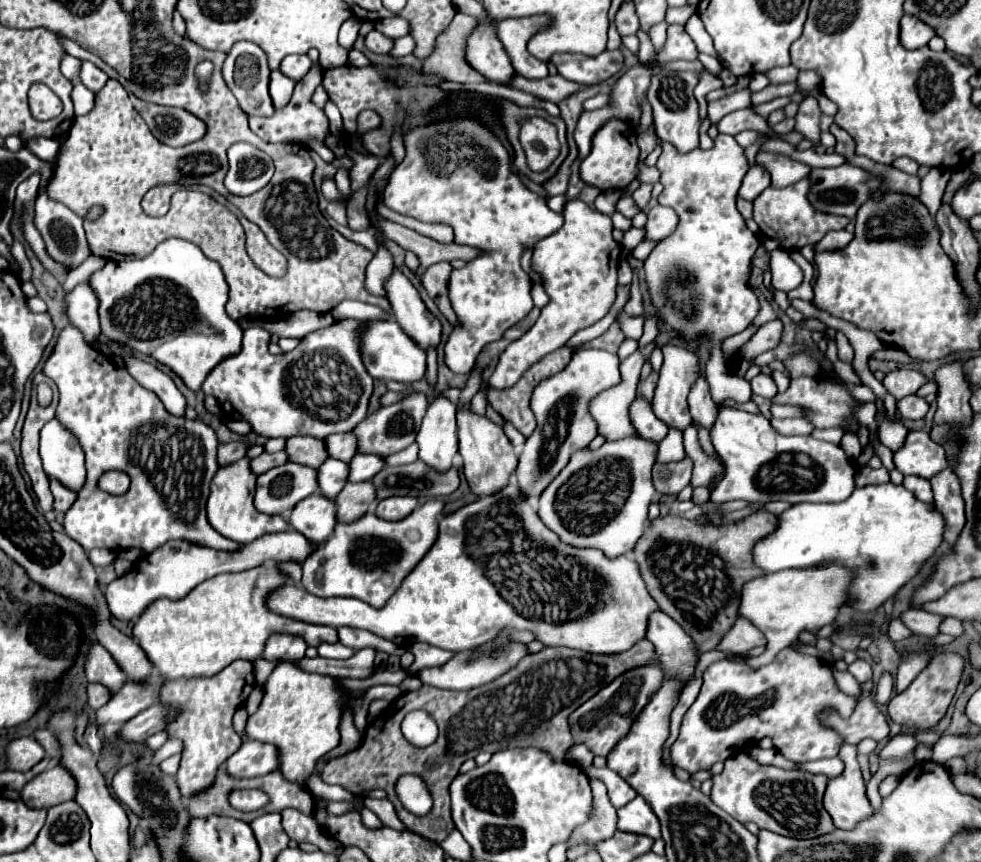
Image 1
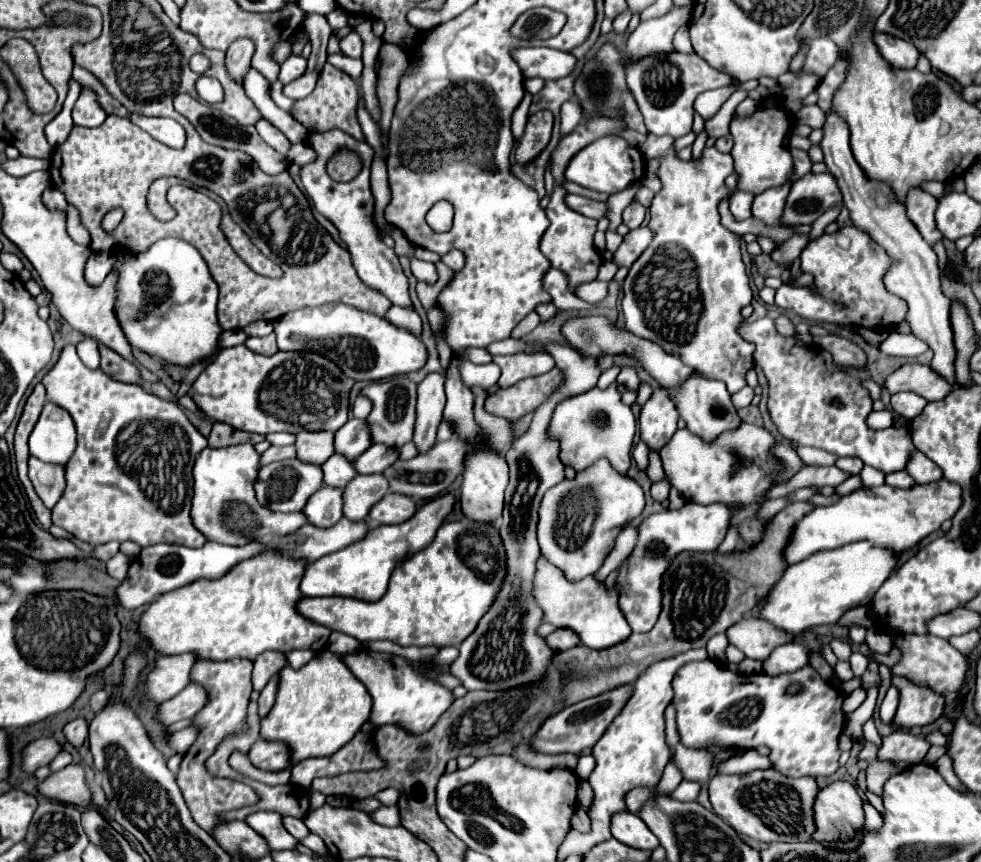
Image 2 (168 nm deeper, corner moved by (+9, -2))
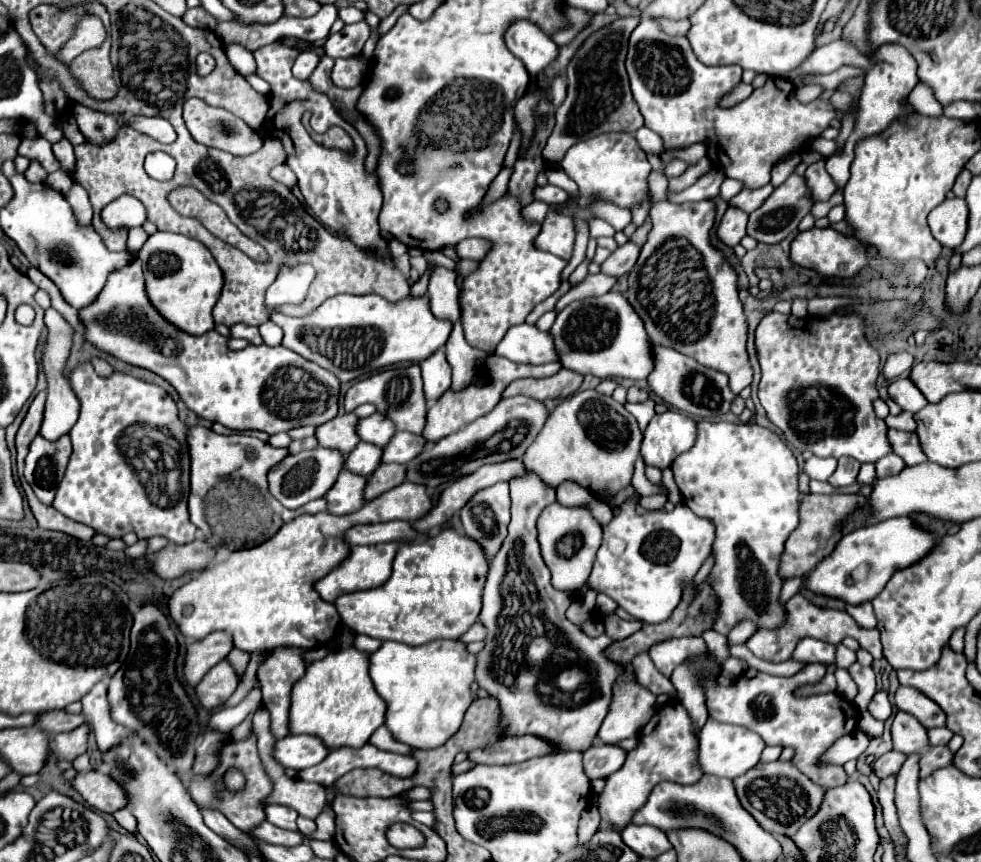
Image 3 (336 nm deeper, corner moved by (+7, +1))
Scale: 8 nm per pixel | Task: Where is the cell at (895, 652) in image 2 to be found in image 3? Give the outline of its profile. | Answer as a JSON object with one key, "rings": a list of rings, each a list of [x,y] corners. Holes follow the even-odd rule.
{"rings":[[[796,593],[788,603],[786,603],[786,609],[788,609],[788,621],[784,627],[776,629],[776,631],[768,631],[768,629],[762,629],[762,631],[756,631],[748,641],[746,641],[746,647],[760,659],[764,661],[770,661],[770,663],[782,663],[782,661],[788,661],[796,649],[796,643],[802,639],[802,637],[814,637],[814,639],[820,639],[820,641],[826,641],[826,643],[840,643],[844,637],[854,637],[860,647],[864,647],[866,651],[872,653],[874,659],[882,659],[882,645],[880,645],[880,633],[878,629],[864,629],[860,625],[856,625],[856,621],[846,613],[846,611],[838,611],[838,609],[824,609],[824,607],[818,607],[814,603],[810,603],[802,593]]]}

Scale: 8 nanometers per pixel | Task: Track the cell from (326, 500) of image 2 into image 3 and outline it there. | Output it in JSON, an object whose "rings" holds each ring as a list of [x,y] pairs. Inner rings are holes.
{"rings":[[[342,469],[338,481],[334,487],[326,493],[328,497],[328,511],[334,515],[346,515],[362,509],[366,503],[364,489],[366,489],[366,477],[350,473],[348,469]]]}

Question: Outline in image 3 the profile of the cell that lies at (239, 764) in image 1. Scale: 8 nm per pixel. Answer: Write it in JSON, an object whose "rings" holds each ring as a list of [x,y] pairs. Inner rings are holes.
{"rings":[[[288,735],[276,743],[276,759],[286,769],[308,769],[322,763],[330,753],[330,747],[314,735]]]}

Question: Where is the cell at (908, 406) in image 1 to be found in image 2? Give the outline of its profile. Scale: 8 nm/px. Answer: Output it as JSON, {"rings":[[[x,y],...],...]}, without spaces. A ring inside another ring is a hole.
{"rings":[[[898,392],[892,396],[890,406],[896,416],[912,420],[914,416],[918,416],[922,412],[922,408],[926,406],[926,400],[922,396],[918,398],[914,392]]]}

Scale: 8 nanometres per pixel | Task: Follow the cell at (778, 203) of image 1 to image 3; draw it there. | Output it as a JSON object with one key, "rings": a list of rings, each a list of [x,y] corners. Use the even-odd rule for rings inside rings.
{"rings":[[[764,185],[758,189],[742,189],[738,195],[734,195],[730,199],[730,205],[738,207],[746,213],[752,213],[752,211],[756,211],[756,207],[760,207],[770,197],[772,191],[774,191],[772,185]]]}

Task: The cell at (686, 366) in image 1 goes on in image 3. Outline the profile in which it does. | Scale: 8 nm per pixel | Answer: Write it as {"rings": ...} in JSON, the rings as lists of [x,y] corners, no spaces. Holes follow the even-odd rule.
{"rings":[[[666,411],[662,415],[654,415],[648,423],[640,455],[644,465],[652,465],[662,471],[670,467],[678,455],[692,449],[694,443],[696,421],[688,421],[688,417],[678,411]]]}

